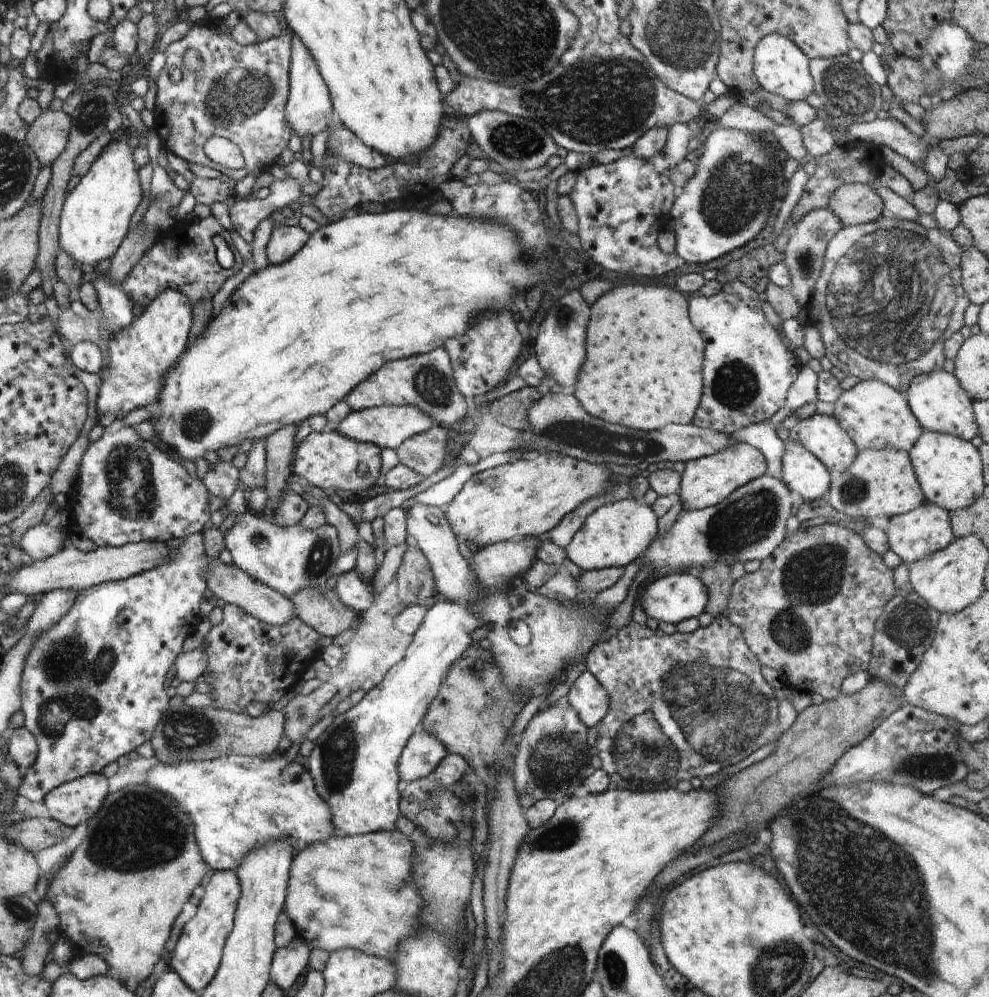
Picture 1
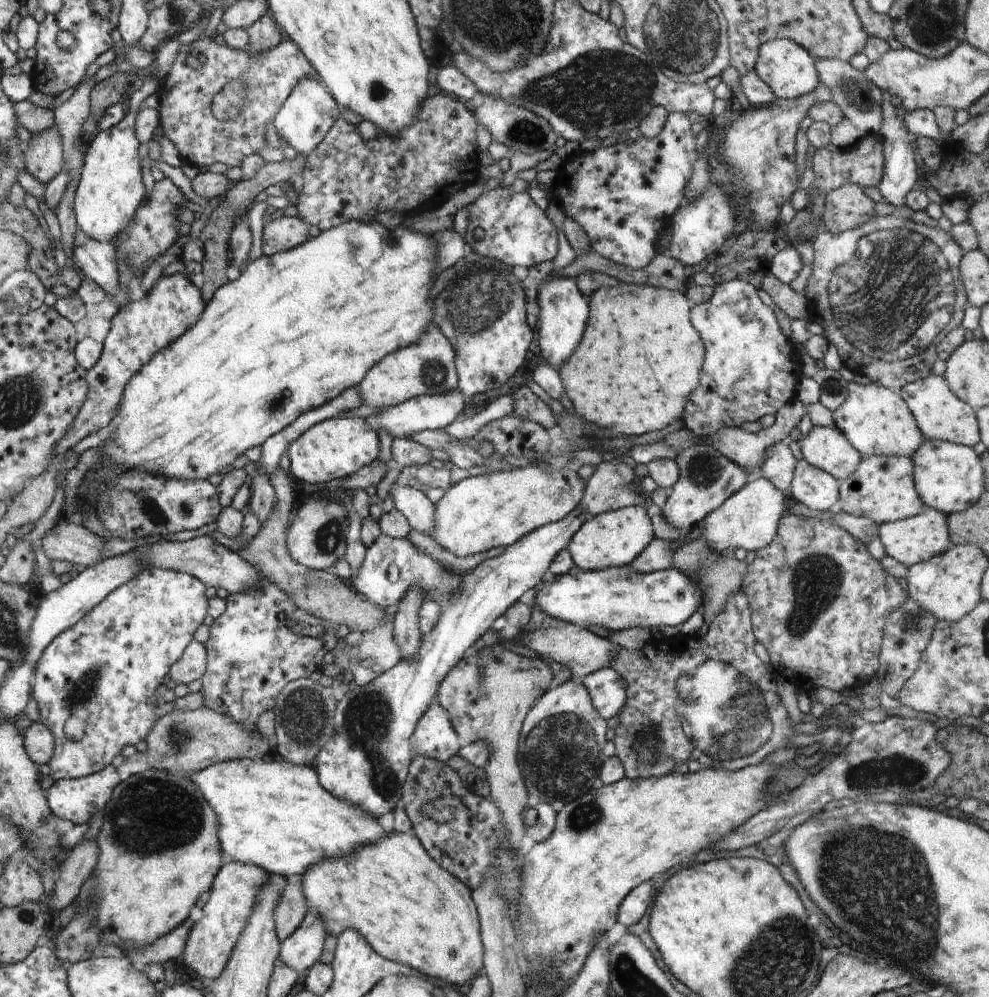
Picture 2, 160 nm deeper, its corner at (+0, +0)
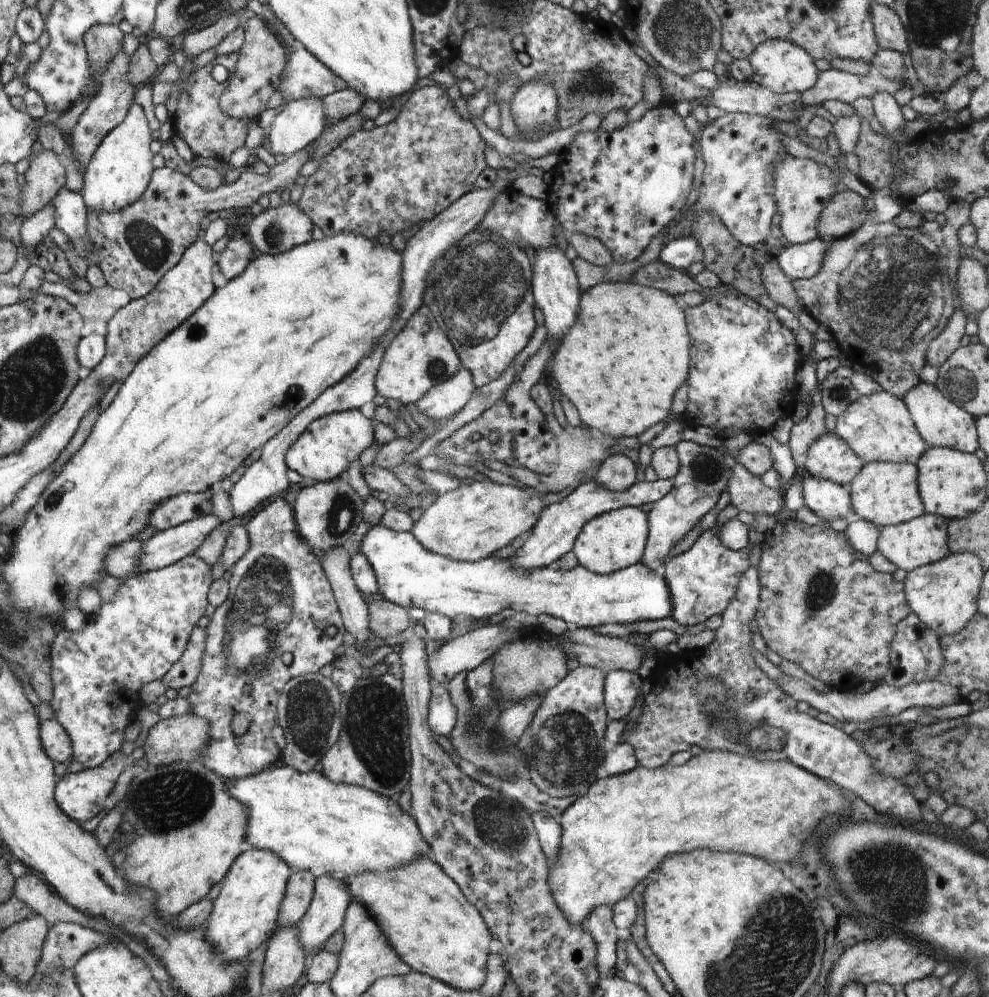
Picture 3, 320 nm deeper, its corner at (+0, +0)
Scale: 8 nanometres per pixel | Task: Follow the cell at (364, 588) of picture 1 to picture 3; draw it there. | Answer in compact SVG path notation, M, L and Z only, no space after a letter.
M381 522L369 528L360 542L358 553L366 557L375 572L380 598L406 608L423 608L428 613L444 615L451 619L456 616L467 616L482 619L488 624L490 616L502 612L505 608L512 608L516 612L524 610L528 614L560 618L569 626L593 629L608 623L628 625L641 620L666 618L673 612L672 594L668 582L664 580L661 572L652 571L642 563L636 563L609 575L599 575L580 566L572 570L560 570L554 566L521 569L511 565L509 559L494 557L469 563L434 554L420 544L412 531L396 532Z

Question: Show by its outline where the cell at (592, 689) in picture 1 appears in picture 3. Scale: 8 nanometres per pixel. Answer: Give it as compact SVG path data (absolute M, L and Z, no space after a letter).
M610 671L606 673L604 694L605 706L610 720L626 718L634 708L638 692L645 692L648 681L630 671Z

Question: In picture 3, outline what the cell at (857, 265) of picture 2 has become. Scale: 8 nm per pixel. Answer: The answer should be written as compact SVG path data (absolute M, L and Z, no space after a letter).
M864 223L858 230L833 240L820 272L809 279L794 279L792 284L804 310L816 322L832 331L842 355L868 371L919 372L925 364L928 343L954 314L956 288L945 275L942 256L931 235L915 229L900 229L893 223Z

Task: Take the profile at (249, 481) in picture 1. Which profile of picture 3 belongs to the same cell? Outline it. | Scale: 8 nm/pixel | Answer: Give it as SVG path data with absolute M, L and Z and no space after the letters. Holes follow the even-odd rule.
M276 497L268 506L261 507L261 510L256 510L254 514L245 521L245 527L249 536L250 546L246 554L234 564L232 568L232 576L230 576L229 593L226 600L215 608L214 614L209 618L209 624L206 628L207 631L207 650L203 654L203 664L194 685L190 685L191 693L188 694L187 701L190 708L188 713L198 715L200 718L205 718L210 723L210 742L208 746L202 750L203 764L211 768L212 771L220 775L225 780L243 779L246 777L256 776L262 773L264 769L272 765L281 763L281 750L276 745L276 741L272 738L272 728L277 724L277 704L283 686L294 677L302 673L318 673L322 671L324 664L330 664L336 658L336 650L342 646L344 640L344 623L342 623L342 616L338 611L338 600L335 598L334 589L331 586L330 580L327 578L326 571L323 569L322 561L311 546L299 535L298 523L295 521L294 508L281 497ZM334 626L337 632L334 636L326 634L326 627ZM282 654L290 654L292 662L284 664L282 661ZM244 686L250 686L250 692L244 692ZM237 712L245 712L252 715L252 724L250 728L243 734L238 736L232 732L230 723L232 718Z

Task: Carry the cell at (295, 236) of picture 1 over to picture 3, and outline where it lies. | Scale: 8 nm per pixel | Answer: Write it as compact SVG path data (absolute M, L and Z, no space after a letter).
M281 203L275 208L268 207L256 216L251 216L247 239L254 246L255 252L262 255L277 255L295 246L303 245L312 240L311 217L298 204Z

